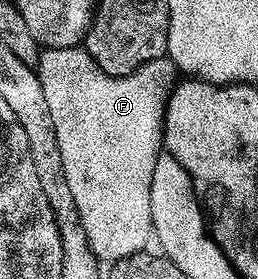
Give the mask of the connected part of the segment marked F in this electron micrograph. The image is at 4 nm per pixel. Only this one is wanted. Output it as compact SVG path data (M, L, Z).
M65 47L64 49L44 48L39 54L37 72L41 79L41 87L45 91L45 99L49 103L49 115L53 115L53 127L57 131L57 147L61 147L61 164L65 167L65 180L69 182L69 191L73 191L73 203L77 203L77 215L81 221L81 237L89 241L93 255L101 263L114 263L125 259L134 253L144 252L147 245L153 241L153 226L151 223L151 184L153 171L159 158L159 150L163 148L163 116L167 110L167 99L177 84L177 70L170 57L164 55L137 67L129 75L114 77L101 67L87 54L83 47Z

